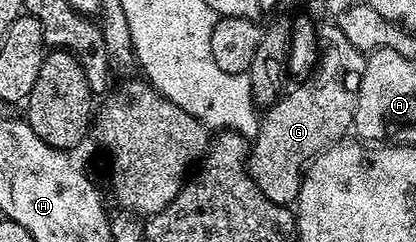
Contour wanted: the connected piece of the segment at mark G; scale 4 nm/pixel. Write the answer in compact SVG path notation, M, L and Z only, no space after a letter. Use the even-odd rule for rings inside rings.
M335 23L320 24L319 31L319 63L310 76L303 81L301 88L296 88L292 93L281 95L276 103L271 105L269 112L263 117L260 132L256 136L250 148L250 171L253 180L270 198L270 202L285 206L295 205L300 187L304 181L304 173L308 171L309 164L316 157L323 154L327 148L341 143L344 136L353 127L356 119L356 107L359 102L360 83L364 77L364 66L366 63L365 53L346 34L342 34L340 27Z

